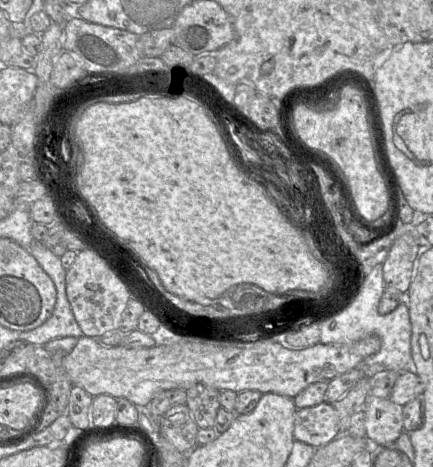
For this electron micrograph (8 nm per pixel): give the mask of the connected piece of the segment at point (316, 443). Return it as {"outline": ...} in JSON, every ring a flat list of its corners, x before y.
{"outline":[[324,401,316,406,297,409,294,438,314,448,322,447,340,435,340,421,334,405]]}

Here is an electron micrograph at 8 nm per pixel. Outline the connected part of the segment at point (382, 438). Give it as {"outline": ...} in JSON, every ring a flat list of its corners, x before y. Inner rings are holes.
{"outline":[[369,396,365,412,366,438,370,443,392,447,404,432,401,407,389,398]]}

